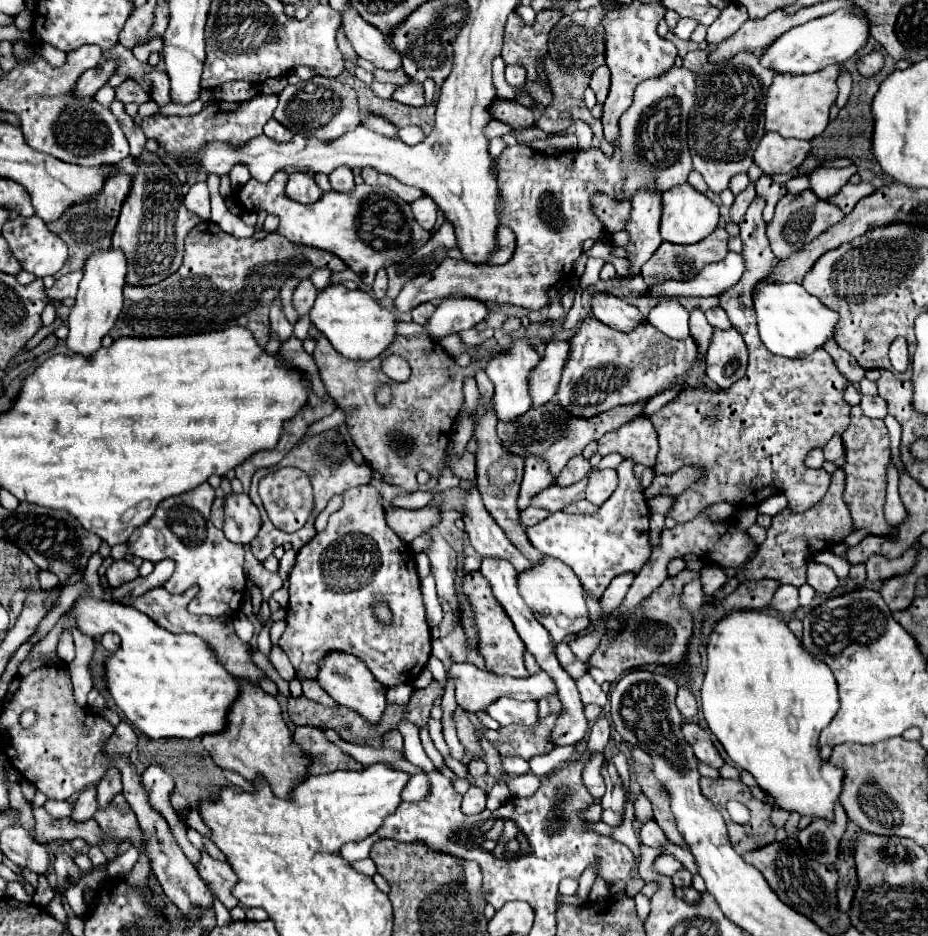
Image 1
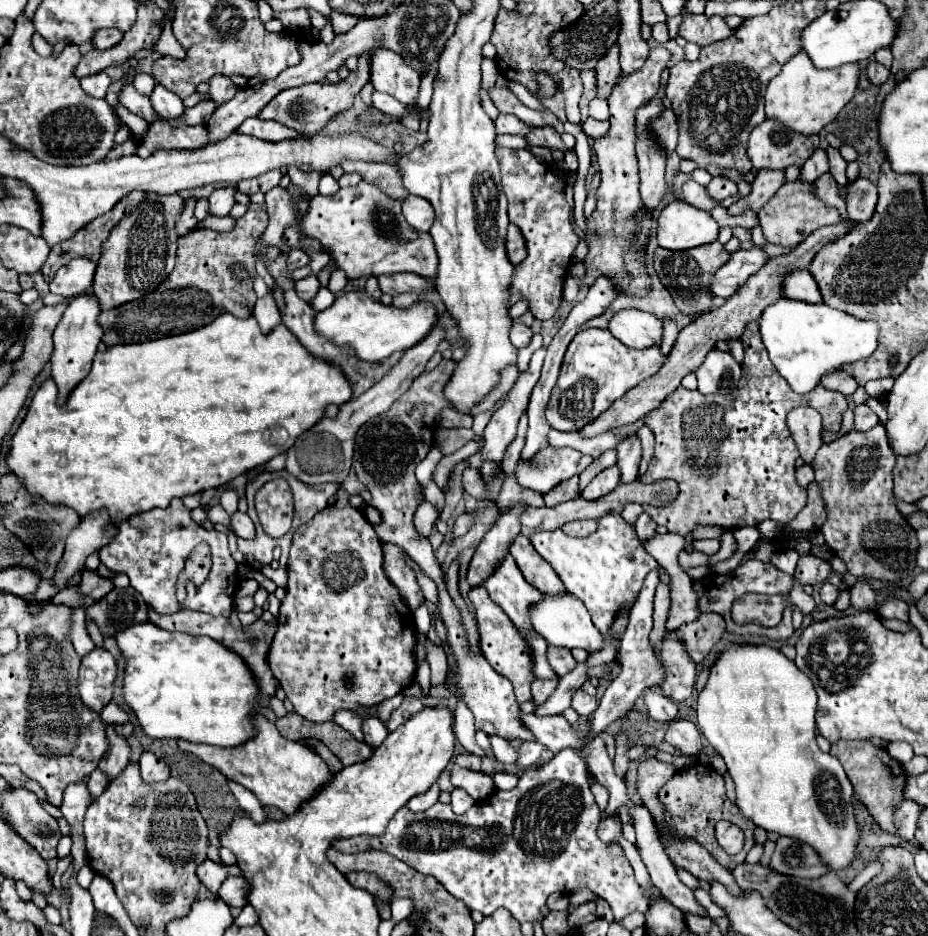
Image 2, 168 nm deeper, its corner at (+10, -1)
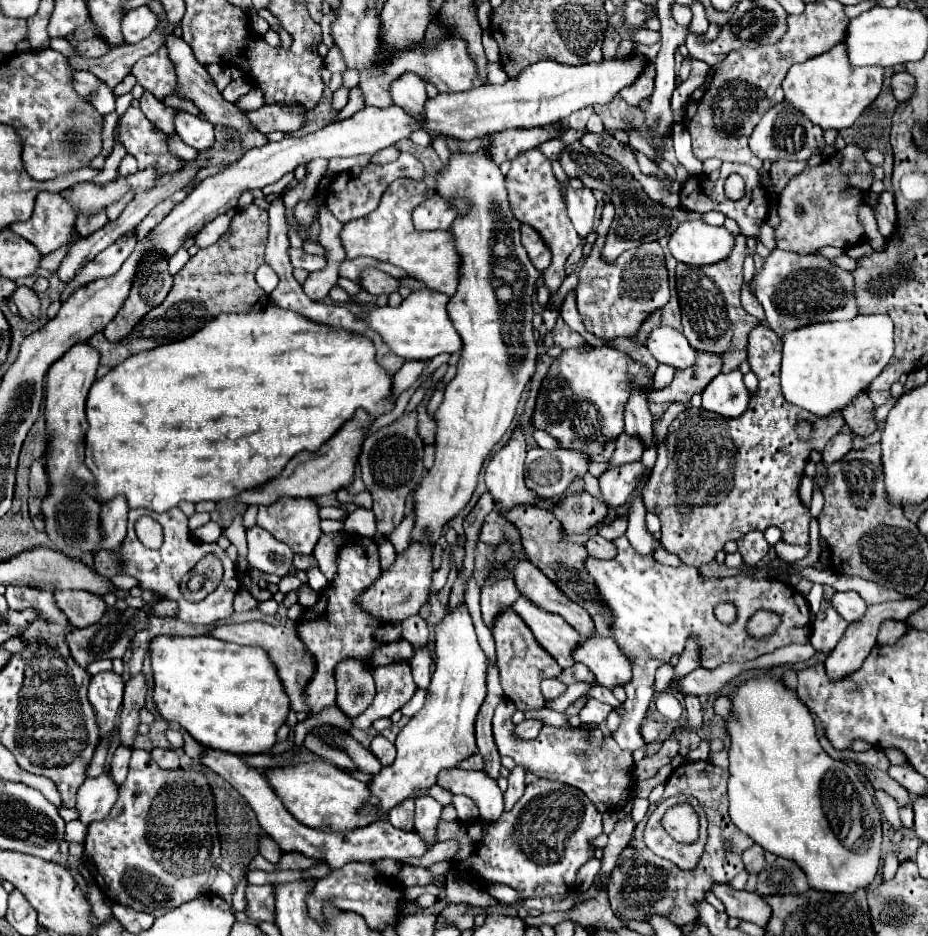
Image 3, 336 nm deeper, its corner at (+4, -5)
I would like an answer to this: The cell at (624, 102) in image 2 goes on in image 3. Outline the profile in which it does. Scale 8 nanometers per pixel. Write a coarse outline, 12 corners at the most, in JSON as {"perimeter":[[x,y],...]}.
{"perimeter":[[605,203],[579,273],[577,309],[589,333],[635,339],[669,301],[659,243],[601,257]]}

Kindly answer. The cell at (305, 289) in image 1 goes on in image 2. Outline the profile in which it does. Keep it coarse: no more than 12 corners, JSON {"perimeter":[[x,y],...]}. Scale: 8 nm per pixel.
{"perimeter":[[315,275],[295,281],[295,293],[311,301],[319,289]]}

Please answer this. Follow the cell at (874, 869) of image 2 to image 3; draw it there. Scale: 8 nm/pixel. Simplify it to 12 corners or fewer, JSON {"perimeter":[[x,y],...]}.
{"perimeter":[[889,853],[883,863],[883,879],[891,879],[899,859]]}

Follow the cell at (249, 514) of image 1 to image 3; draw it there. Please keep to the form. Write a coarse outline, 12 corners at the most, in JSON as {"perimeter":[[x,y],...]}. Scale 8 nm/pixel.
{"perimeter":[[261,527],[247,531],[247,561],[289,575],[295,555]]}

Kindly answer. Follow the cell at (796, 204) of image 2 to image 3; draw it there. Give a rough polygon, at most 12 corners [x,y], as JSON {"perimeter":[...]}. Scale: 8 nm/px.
{"perimeter":[[853,143],[779,195],[777,247],[817,253],[863,237],[873,183]]}

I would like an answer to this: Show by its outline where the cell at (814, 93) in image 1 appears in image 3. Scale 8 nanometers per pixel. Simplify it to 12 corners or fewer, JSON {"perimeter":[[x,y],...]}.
{"perimeter":[[847,47],[789,69],[783,91],[821,129],[851,127],[883,87]]}

